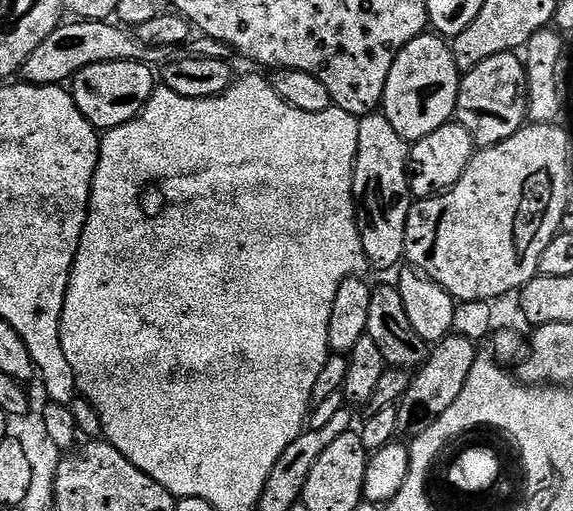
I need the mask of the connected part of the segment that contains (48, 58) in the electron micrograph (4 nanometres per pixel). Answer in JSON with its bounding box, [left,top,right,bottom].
[20,21,170,86]

